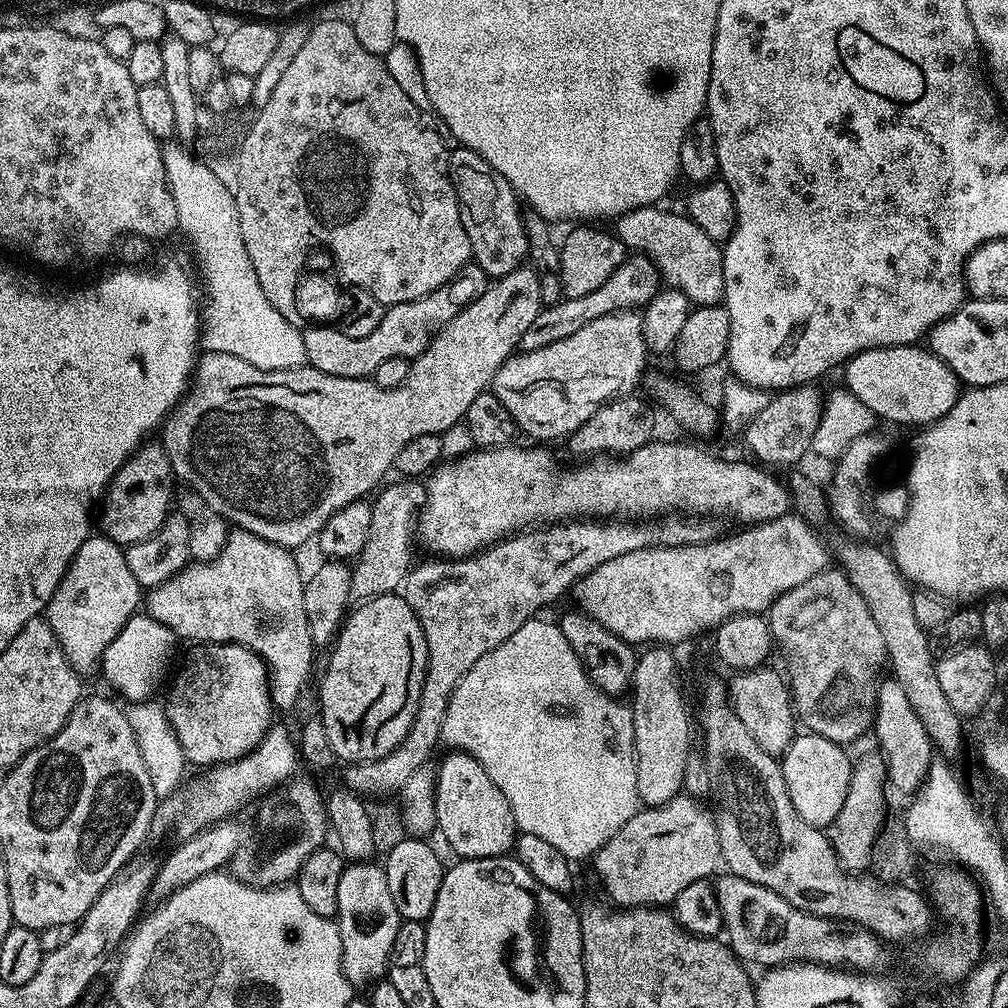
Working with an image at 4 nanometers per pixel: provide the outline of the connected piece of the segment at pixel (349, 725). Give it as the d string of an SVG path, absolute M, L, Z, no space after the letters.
M403 595L375 597L347 613L330 651L332 657L328 660L328 669L320 680L318 707L332 755L337 761L343 762L381 760L404 743L418 710L418 698L422 694L422 682L428 669L428 651L422 626Z

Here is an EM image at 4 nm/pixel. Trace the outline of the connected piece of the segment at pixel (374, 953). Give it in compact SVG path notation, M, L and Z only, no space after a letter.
M352 862L345 867L342 878L338 878L338 910L335 914L336 925L342 938L342 966L345 978L354 986L371 985L381 979L388 970L388 955L394 948L394 938L402 923L398 906L394 906L394 897L390 895L390 886L386 886L386 874L376 862Z

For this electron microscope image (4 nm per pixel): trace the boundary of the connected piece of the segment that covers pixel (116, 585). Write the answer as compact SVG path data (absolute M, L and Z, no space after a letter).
M92 534L70 562L54 598L48 603L46 619L72 667L87 674L101 663L103 652L142 604L142 589L126 566L124 548L103 534Z

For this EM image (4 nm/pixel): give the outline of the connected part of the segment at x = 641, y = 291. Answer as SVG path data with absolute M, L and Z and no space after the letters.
M632 254L625 258L614 272L598 290L578 298L565 298L558 304L549 304L541 307L538 318L530 322L526 334L522 334L520 348L525 352L542 350L542 346L550 346L550 342L558 342L562 338L570 338L577 330L582 330L590 322L603 315L609 315L617 310L638 310L651 302L661 287L662 277L656 271L649 256Z

